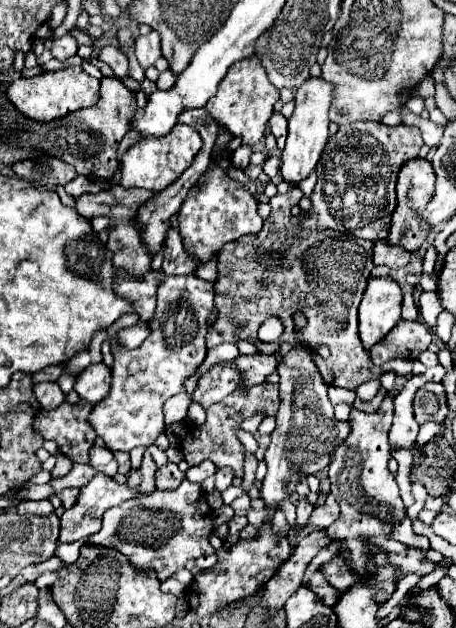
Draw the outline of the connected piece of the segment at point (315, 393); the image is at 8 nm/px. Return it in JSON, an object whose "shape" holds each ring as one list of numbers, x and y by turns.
{"shape":[[295,345,277,367,279,373,279,411,275,415,275,431,271,433,271,445,265,453,265,463,269,467,267,477,261,485,261,497,267,509,275,509,277,501,289,499,299,477,313,475,325,469,341,441,349,435,349,423,337,421,333,417,333,405,327,399,327,383,313,361,313,349,307,345]]}

